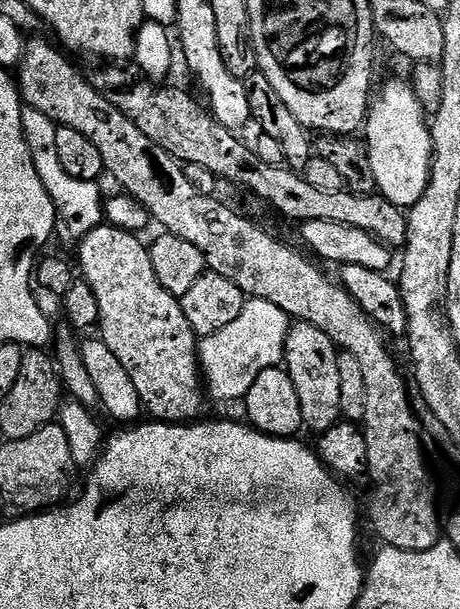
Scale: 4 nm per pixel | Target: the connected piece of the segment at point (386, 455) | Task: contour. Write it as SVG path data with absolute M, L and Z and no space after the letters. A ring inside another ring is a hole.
M31 39L26 45L26 55L23 56L16 72L16 83L23 105L32 110L40 110L40 114L52 118L52 122L59 128L85 134L96 145L96 150L100 150L100 158L104 158L106 172L114 175L115 182L122 187L119 189L136 202L140 202L140 206L144 206L144 210L150 215L151 221L162 227L159 229L163 233L184 238L184 242L192 242L192 246L197 246L200 254L204 254L209 271L228 278L228 282L236 282L236 286L240 286L242 293L251 300L263 300L272 302L272 306L280 306L280 310L284 310L284 314L290 317L291 321L311 324L316 326L316 330L324 330L324 334L332 338L335 348L352 354L360 361L366 387L364 418L360 424L368 442L368 476L369 480L371 479L370 524L387 548L405 552L432 550L432 546L436 546L444 536L440 512L438 516L438 488L434 485L434 476L430 473L429 462L426 461L428 448L424 443L418 413L414 411L414 400L407 377L406 380L402 377L393 354L386 349L387 341L378 325L367 318L360 306L356 306L356 302L343 290L337 279L329 280L317 268L319 265L305 251L302 253L289 248L284 241L277 240L272 233L265 232L260 225L253 224L246 216L241 216L236 209L221 204L218 196L200 194L200 190L196 190L196 186L188 182L185 167L175 160L172 154L168 154L168 150L160 150L160 146L156 146L156 142L152 142L152 138L148 138L148 134L144 134L144 130L136 126L136 122L128 119L112 101L94 89L93 83L87 77L85 80L74 69L73 62L69 60L71 57L65 51L51 44L46 40Z

